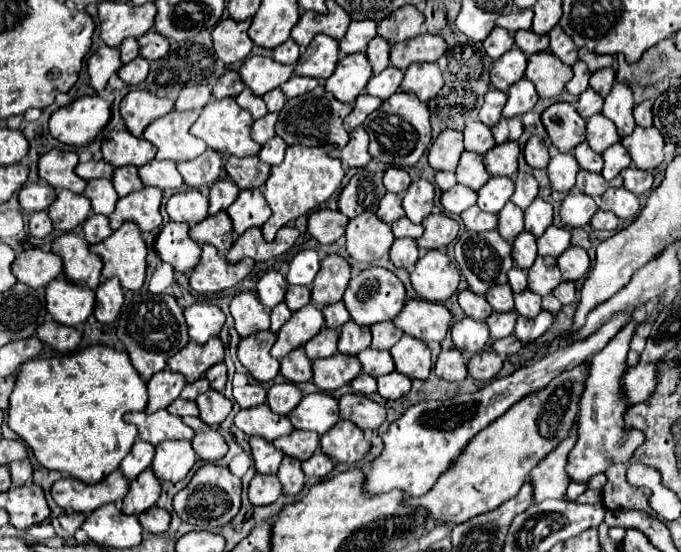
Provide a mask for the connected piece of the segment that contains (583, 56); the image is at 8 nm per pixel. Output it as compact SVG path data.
M581 48L581 50L579 50L579 60L583 60L583 62L589 66L589 70L591 70L591 72L597 72L597 70L607 68L607 66L611 66L611 64L613 64L613 56L593 54L593 52L585 50L585 48Z

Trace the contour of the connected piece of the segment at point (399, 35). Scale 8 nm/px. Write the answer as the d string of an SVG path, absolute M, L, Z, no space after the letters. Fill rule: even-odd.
M403 6L379 22L377 34L389 40L391 44L403 42L421 34L423 20L425 16L415 6Z

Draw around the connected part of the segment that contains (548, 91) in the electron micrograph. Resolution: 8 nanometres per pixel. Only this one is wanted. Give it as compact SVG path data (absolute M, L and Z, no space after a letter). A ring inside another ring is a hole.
M537 52L527 60L525 78L535 84L539 98L557 98L571 76L573 70L551 52Z

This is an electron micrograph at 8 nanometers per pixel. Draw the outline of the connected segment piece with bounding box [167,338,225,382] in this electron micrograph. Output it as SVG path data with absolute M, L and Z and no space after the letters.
M211 338L207 344L195 344L193 340L167 360L169 370L185 376L187 382L199 380L213 364L223 362L225 348L219 338Z

